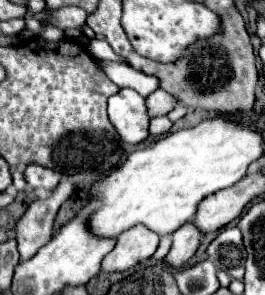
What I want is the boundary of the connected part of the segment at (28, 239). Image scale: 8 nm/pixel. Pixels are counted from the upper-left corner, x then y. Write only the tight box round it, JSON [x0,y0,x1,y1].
[16,177,76,259]

